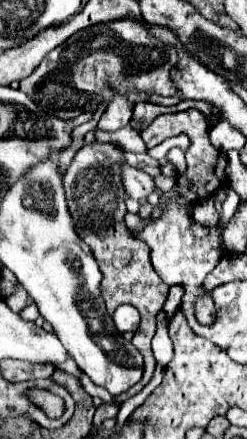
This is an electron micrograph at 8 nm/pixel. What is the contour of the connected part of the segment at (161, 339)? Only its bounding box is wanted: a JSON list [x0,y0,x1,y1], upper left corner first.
[153,313,173,365]

